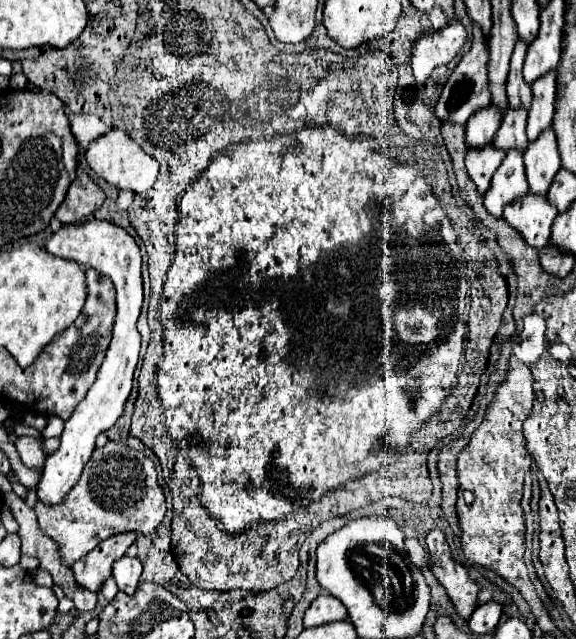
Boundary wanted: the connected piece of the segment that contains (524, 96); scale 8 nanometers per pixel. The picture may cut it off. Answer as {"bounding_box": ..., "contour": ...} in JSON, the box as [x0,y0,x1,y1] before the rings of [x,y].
{"bounding_box":[508,42,532,110],"contour":[[[516,42],[512,60],[510,60],[510,74],[508,74],[508,102],[510,108],[524,108],[528,110],[532,104],[532,90],[530,86],[524,82],[522,78],[522,64],[524,64],[524,56],[526,56],[526,44]]]}

